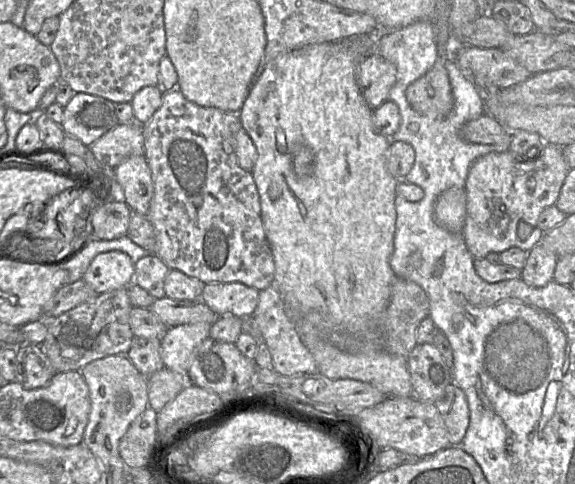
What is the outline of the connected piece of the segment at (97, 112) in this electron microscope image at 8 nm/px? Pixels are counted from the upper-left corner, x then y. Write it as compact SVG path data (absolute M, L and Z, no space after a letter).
M77 93L63 108L60 126L65 134L90 146L118 125L114 107L115 104L104 98Z

